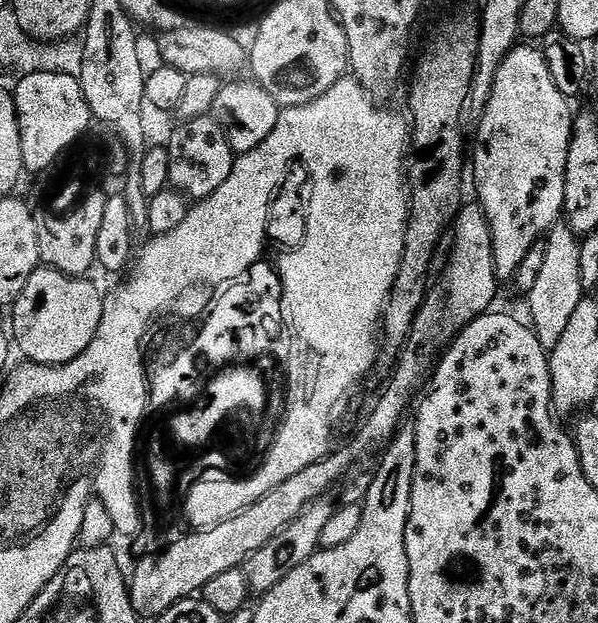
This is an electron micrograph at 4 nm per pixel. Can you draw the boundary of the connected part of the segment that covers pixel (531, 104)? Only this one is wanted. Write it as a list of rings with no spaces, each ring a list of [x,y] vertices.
[[[533,43],[514,45],[507,55],[507,59],[503,59],[503,63],[495,75],[495,87],[491,91],[491,99],[487,99],[487,107],[483,111],[483,115],[475,122],[477,138],[474,141],[472,138],[471,141],[471,177],[473,173],[473,185],[477,188],[478,198],[476,197],[476,200],[479,202],[481,210],[487,215],[489,226],[491,227],[491,243],[495,251],[498,282],[505,283],[513,278],[519,263],[523,263],[523,259],[527,259],[527,251],[531,251],[531,247],[535,247],[546,236],[552,226],[562,220],[565,212],[563,183],[567,175],[567,151],[571,147],[571,135],[573,134],[575,120],[575,109],[572,109],[569,105],[572,105],[570,98],[565,97],[563,91],[559,91],[559,87],[555,87],[555,79],[551,79],[551,70],[547,68],[547,59],[540,47]]]

